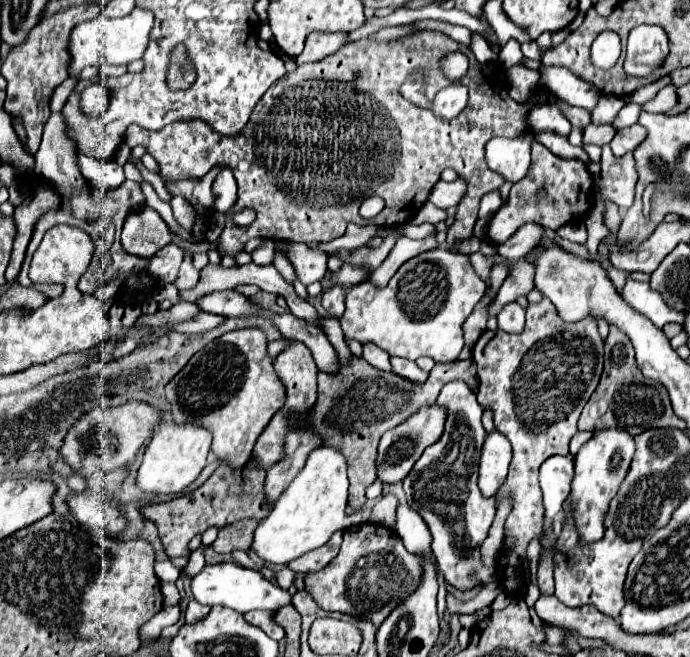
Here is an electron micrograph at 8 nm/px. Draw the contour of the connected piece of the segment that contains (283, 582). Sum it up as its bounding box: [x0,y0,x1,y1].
[278,566,296,590]

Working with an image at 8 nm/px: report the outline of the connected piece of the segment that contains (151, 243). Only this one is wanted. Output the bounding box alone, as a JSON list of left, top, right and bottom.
[122,206,170,256]

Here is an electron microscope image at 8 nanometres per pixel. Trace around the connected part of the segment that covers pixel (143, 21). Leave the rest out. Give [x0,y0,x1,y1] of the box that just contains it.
[68,8,154,78]

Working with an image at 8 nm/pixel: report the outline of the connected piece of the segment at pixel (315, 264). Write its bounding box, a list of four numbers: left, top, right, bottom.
[290,244,328,286]

